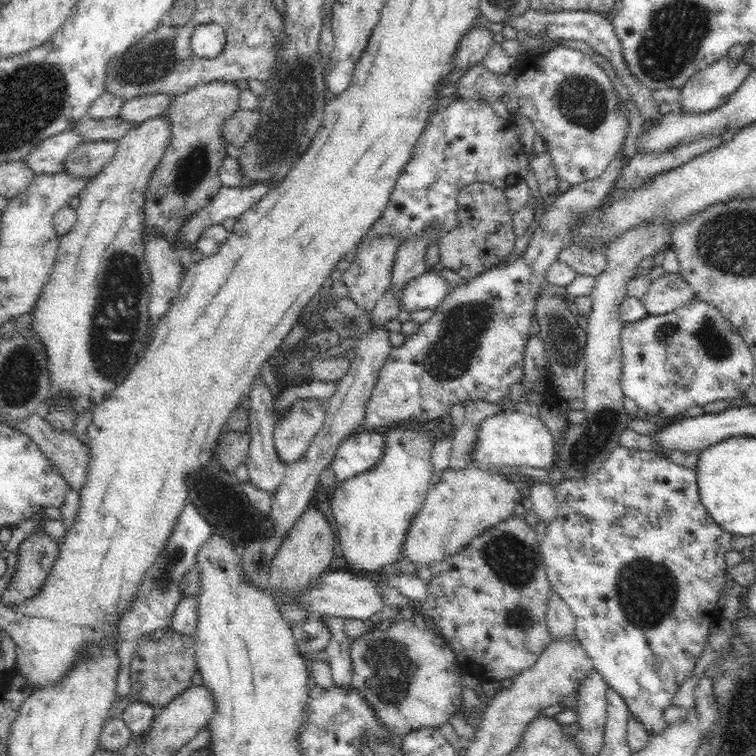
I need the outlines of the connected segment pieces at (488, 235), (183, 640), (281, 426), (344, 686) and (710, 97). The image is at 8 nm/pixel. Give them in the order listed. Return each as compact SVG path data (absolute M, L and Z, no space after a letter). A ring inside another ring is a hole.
M476 182L462 188L458 194L456 214L458 228L437 242L442 268L456 272L462 279L470 279L498 266L512 252L515 236L512 234L512 217L505 202L504 190L498 190L491 184Z
M169 627L155 630L146 638L142 638L140 646L134 652L130 666L132 686L129 697L133 701L151 704L159 711L168 706L176 696L180 696L193 686L192 678L196 672L193 637L188 634L178 634Z
M306 397L294 401L287 409L288 412L273 430L276 451L286 466L299 461L306 454L310 442L323 428L329 406L326 400Z
M319 616L330 633L328 646L313 658L327 662L332 671L333 684L341 690L350 690L352 682L352 657L350 657L350 638L344 630L345 620L336 616Z
M728 54L719 58L716 62L711 62L702 70L695 72L692 78L683 84L680 88L680 103L678 109L686 109L686 111L694 111L694 113L703 113L718 108L731 97L731 94L736 92L736 89L742 86L742 83L748 74L752 72L752 64L747 59L735 60Z

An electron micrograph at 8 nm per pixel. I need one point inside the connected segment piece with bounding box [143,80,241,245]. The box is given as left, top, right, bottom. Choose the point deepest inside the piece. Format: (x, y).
(185, 179)

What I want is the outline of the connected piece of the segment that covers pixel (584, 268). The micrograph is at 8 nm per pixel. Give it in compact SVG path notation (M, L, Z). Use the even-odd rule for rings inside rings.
M576 243L565 246L557 260L567 264L576 274L596 276L605 267L604 255L598 250L582 249Z

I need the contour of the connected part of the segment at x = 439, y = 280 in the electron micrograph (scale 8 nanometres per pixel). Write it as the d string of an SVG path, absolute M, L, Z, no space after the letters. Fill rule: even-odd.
M426 271L408 282L402 292L402 310L435 310L450 296L454 286L441 273Z

